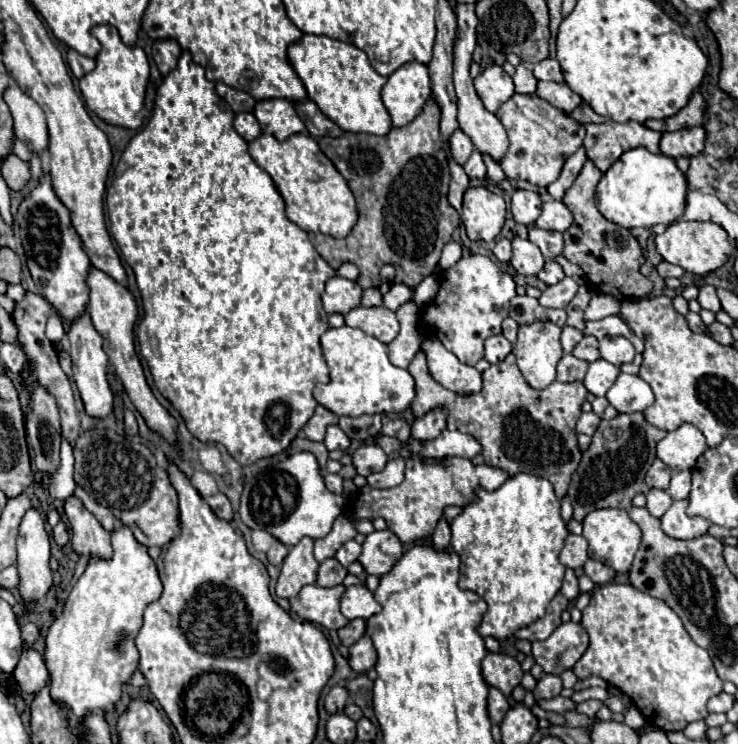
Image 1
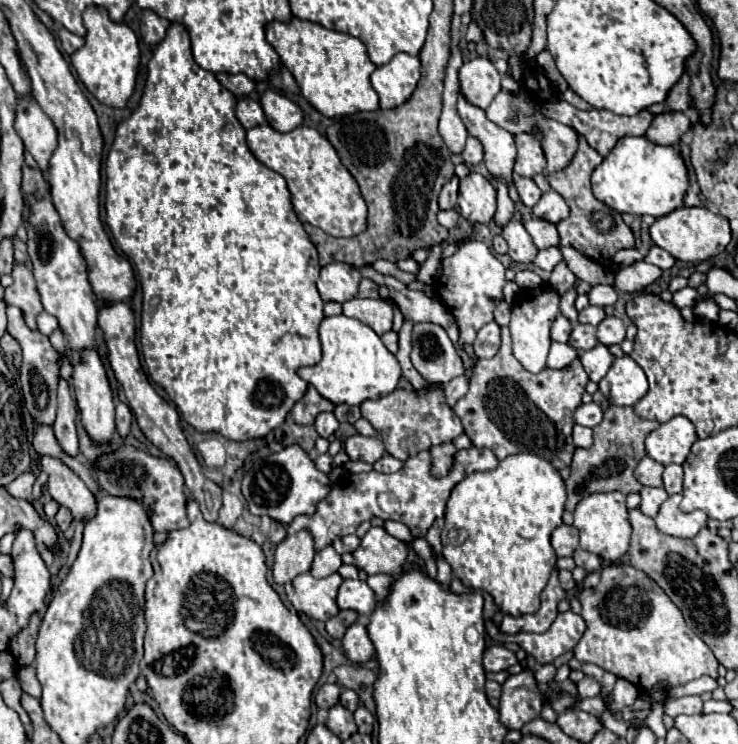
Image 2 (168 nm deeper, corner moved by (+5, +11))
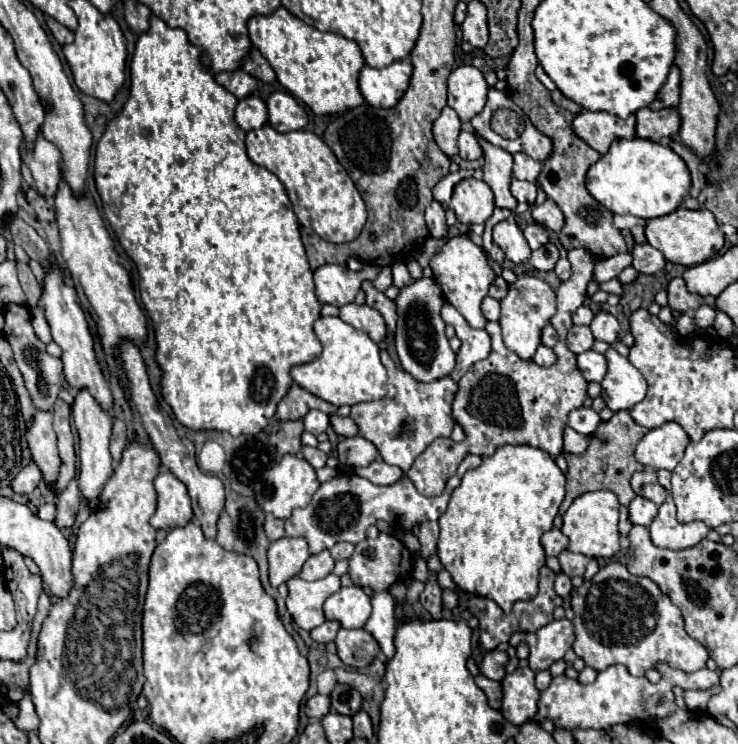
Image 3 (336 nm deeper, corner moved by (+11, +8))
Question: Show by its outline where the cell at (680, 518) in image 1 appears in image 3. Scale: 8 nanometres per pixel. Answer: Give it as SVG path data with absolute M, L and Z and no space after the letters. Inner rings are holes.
M666 500L658 508L658 516L650 524L650 538L652 544L658 548L670 548L670 550L684 550L696 546L700 540L704 540L708 534L708 526L700 520L680 524L674 516L674 502Z

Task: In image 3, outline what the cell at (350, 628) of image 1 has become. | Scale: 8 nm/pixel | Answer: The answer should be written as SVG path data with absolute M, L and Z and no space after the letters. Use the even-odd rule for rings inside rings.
M326 620L326 622L320 624L318 628L314 628L314 630L310 632L310 636L312 636L312 640L316 640L316 642L320 642L320 644L328 644L328 642L332 642L332 640L336 638L338 628L340 628L338 622Z

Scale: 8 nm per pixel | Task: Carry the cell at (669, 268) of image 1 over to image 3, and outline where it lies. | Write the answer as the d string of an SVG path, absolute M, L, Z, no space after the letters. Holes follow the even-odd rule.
M642 242L642 244L636 244L634 250L630 252L632 254L632 268L640 274L656 274L664 268L666 260L662 256L660 250L652 248L648 242Z

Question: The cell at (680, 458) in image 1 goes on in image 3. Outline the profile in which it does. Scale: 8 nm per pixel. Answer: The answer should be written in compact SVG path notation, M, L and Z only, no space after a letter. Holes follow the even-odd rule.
M666 422L660 428L646 432L646 436L638 442L634 456L646 468L674 470L684 456L688 442L688 434L676 422Z

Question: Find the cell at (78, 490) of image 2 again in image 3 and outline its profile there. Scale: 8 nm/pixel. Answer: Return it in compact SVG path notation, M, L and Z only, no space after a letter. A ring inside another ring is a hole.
M36 410L36 414L32 416L32 424L26 430L26 440L34 462L40 466L44 480L52 488L60 472L56 432L52 428L52 410Z

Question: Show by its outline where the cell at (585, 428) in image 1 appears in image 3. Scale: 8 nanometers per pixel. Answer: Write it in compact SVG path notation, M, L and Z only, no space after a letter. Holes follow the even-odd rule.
M586 406L572 410L570 418L568 418L568 426L574 428L576 432L580 432L580 434L586 434L586 436L590 436L592 432L596 432L596 428L598 428L600 422L602 422L600 414L594 412L592 408L586 408Z

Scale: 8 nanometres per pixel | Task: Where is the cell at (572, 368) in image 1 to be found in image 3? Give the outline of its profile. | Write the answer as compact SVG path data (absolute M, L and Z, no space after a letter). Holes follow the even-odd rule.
M540 344L540 346L538 346L538 350L536 350L536 354L532 356L532 360L534 360L538 366L552 366L552 364L556 362L556 356L554 356L552 348L548 348L548 346Z

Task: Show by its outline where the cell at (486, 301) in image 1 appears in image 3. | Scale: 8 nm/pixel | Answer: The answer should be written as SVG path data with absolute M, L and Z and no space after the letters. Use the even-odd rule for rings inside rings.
M458 234L454 238L448 238L440 252L436 252L430 260L430 268L434 272L436 284L442 288L442 294L446 302L450 302L472 328L484 328L486 320L480 310L482 298L488 294L488 288L492 280L496 278L494 270L488 266L488 260L480 246L476 246L466 234Z

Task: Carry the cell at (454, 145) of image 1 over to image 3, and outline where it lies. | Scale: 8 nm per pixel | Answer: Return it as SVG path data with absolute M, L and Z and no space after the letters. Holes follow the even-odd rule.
M446 106L446 108L442 110L442 114L434 120L432 134L434 134L436 144L440 146L440 150L442 150L446 156L458 154L456 140L458 140L458 134L460 134L460 118L458 118L458 114L456 114L452 108Z

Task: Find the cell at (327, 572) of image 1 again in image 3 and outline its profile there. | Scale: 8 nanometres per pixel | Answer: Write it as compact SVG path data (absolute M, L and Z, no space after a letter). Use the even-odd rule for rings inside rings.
M322 550L320 554L310 556L300 572L302 580L320 580L324 576L328 576L334 570L334 558L330 556L328 550Z

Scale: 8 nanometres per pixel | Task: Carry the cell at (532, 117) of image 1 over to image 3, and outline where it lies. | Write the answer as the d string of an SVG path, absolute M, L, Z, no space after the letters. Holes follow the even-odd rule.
M524 152L514 154L514 178L526 180L526 182L536 182L540 170L542 170L542 162L532 160Z

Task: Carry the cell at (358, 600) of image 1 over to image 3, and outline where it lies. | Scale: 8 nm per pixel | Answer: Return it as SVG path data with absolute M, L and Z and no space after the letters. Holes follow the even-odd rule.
M358 586L342 588L324 602L324 618L340 622L342 628L362 628L370 618L370 598Z

